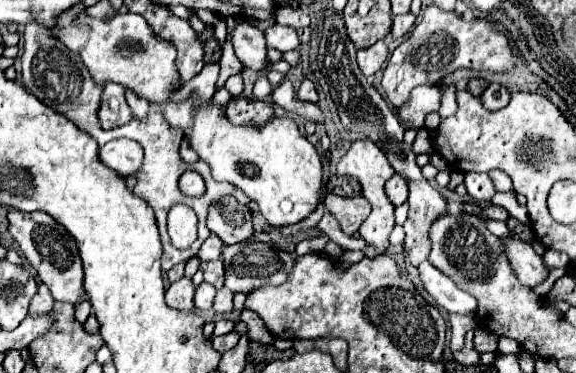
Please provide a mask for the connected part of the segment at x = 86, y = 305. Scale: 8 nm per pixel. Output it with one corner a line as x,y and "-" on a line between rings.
83,300
75,306
75,319
83,325
91,314
91,303
89,300

